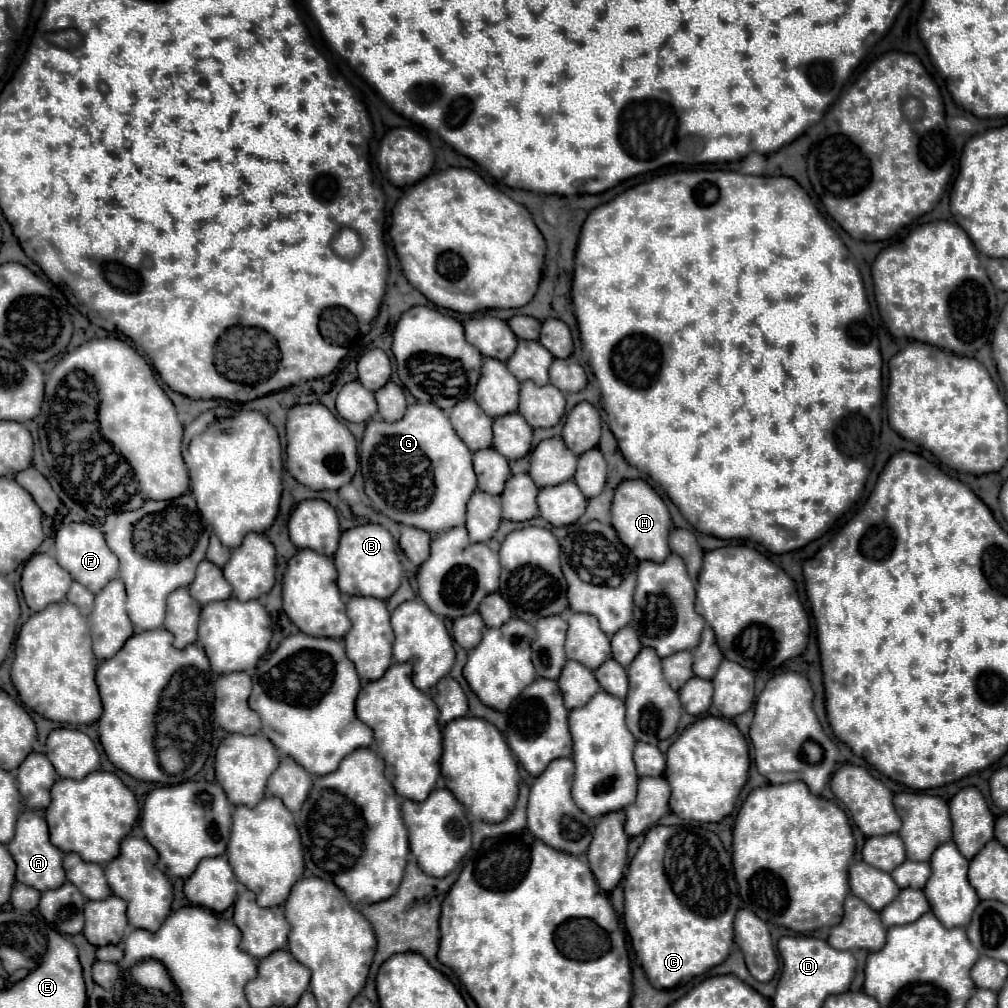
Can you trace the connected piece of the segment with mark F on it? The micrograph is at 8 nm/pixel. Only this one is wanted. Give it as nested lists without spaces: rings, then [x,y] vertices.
[[[64,524],[56,532],[56,560],[64,570],[70,570],[72,578],[98,594],[106,582],[118,576],[118,556],[106,546],[104,534],[90,524]]]

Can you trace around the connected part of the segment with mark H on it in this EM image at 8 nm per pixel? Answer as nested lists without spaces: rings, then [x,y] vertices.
[[[624,480],[616,488],[612,500],[612,526],[616,528],[618,538],[632,550],[638,560],[664,562],[668,558],[668,534],[672,530],[672,518],[664,500],[644,480]]]

